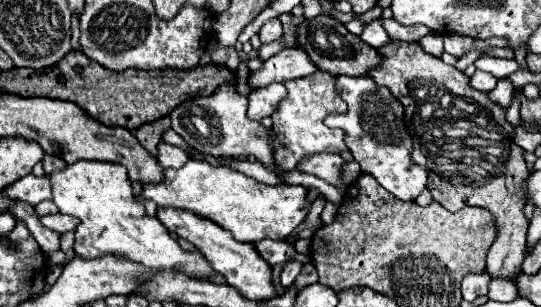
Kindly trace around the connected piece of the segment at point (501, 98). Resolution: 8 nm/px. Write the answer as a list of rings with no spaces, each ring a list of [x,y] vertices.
[[[499,80],[497,86],[491,90],[491,94],[487,94],[487,96],[491,96],[491,100],[495,104],[499,104],[501,108],[509,108],[511,100],[513,100],[513,90],[515,88],[513,88],[513,84],[509,80]]]

